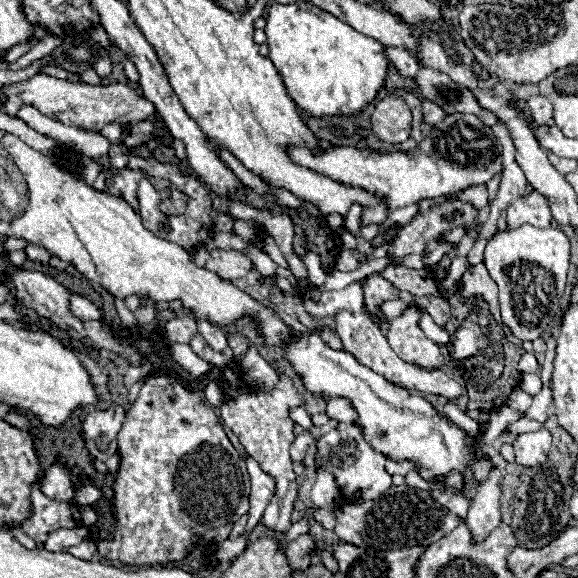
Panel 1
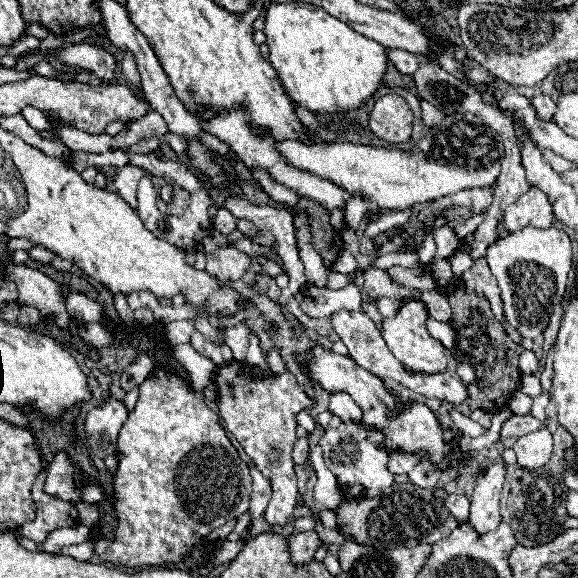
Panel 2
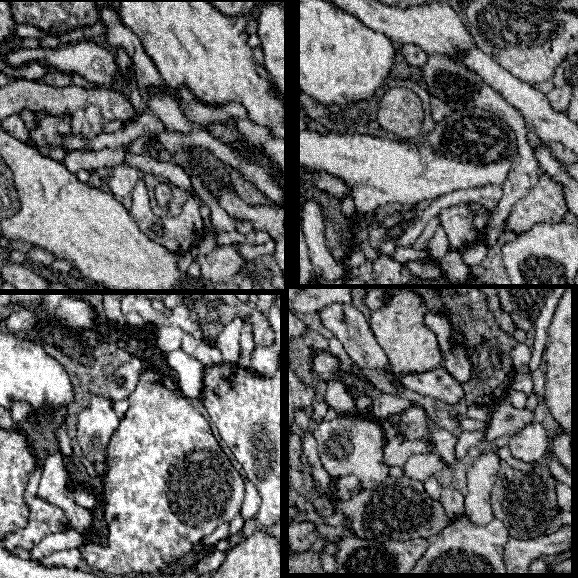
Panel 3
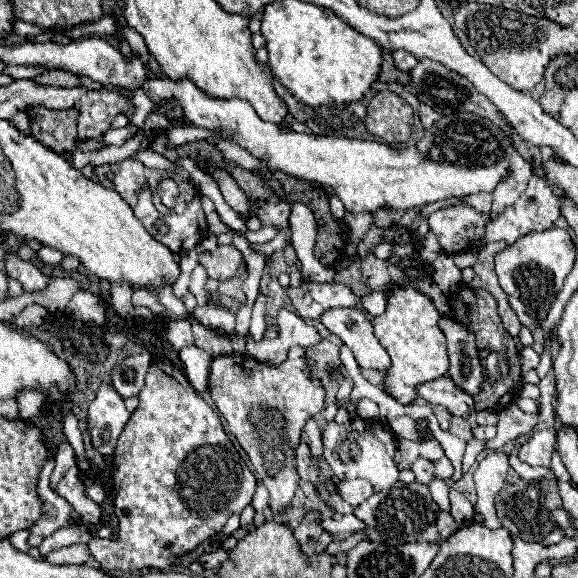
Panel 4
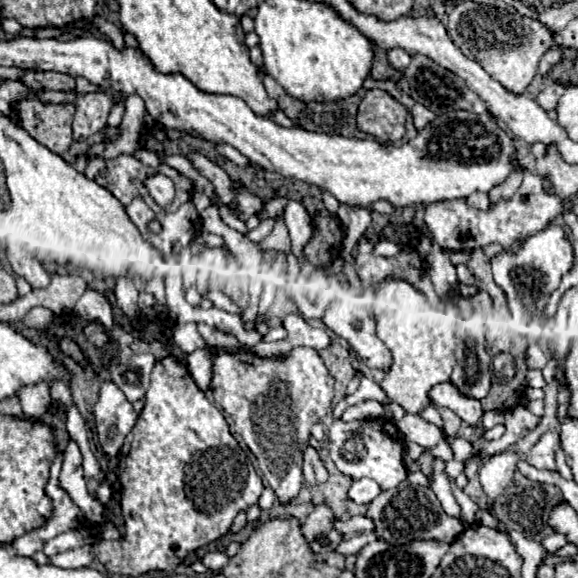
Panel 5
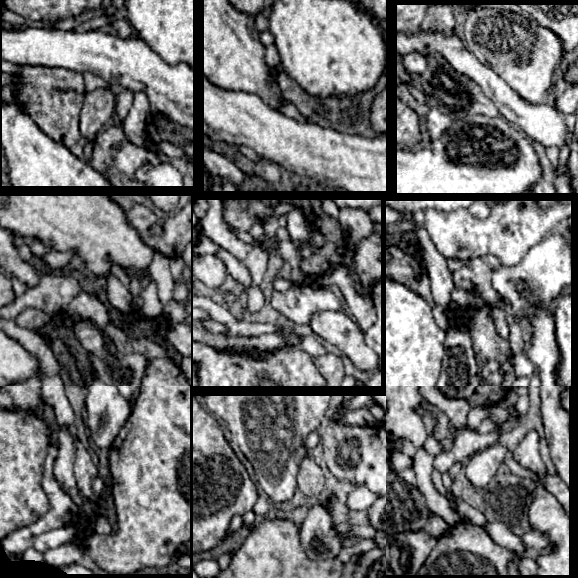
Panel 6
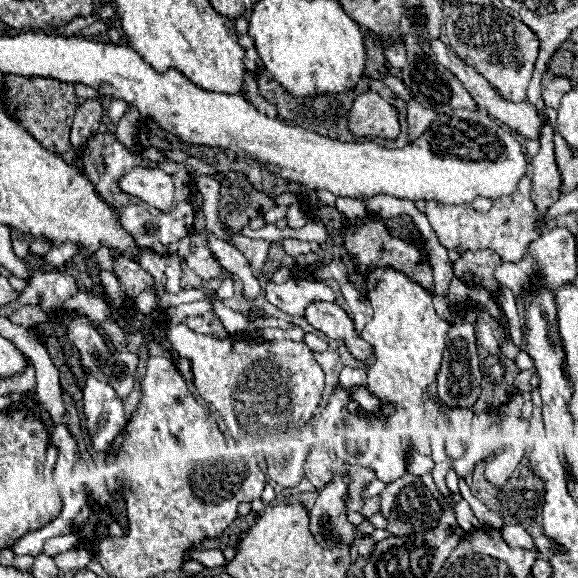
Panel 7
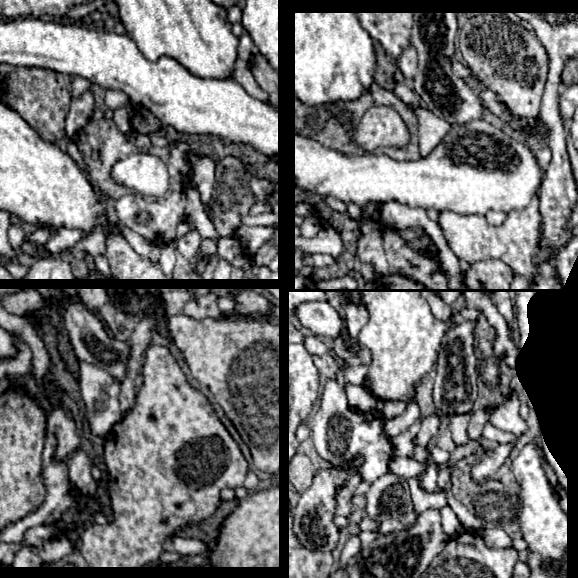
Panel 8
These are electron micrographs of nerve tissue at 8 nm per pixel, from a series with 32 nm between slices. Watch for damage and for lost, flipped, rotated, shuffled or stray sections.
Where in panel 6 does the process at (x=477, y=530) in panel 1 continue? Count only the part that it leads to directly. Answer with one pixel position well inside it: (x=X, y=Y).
(x=481, y=469)

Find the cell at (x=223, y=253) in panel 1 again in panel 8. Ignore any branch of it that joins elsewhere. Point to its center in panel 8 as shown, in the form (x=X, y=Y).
(x=189, y=245)

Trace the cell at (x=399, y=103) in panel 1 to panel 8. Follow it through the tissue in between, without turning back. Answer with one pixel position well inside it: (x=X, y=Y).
(x=383, y=126)

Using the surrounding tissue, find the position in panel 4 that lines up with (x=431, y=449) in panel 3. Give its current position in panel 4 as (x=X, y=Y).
(x=438, y=454)

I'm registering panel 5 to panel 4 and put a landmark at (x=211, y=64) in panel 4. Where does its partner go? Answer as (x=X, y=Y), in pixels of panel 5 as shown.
(x=205, y=63)

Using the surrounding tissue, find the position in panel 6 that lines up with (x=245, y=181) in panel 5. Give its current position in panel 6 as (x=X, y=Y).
(x=262, y=180)

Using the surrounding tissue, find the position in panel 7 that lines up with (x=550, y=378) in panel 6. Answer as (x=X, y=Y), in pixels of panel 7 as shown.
(x=551, y=371)

